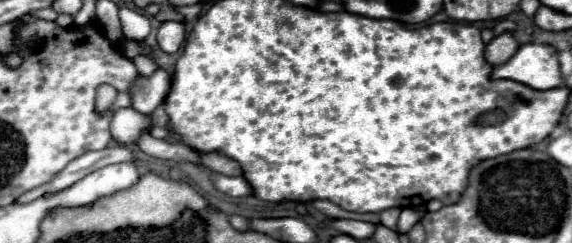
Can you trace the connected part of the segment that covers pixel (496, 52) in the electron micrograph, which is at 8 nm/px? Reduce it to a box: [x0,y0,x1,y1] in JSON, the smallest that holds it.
[486,31,520,65]

